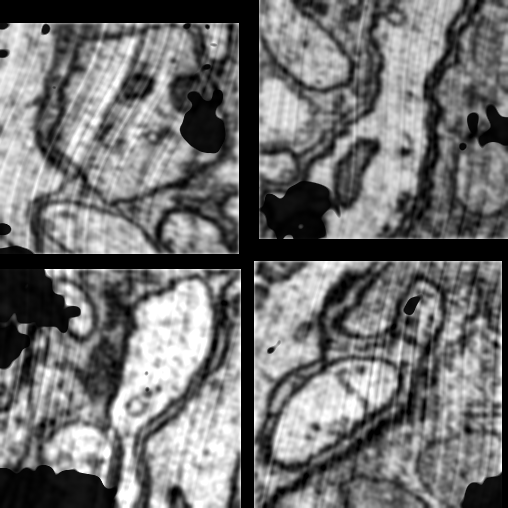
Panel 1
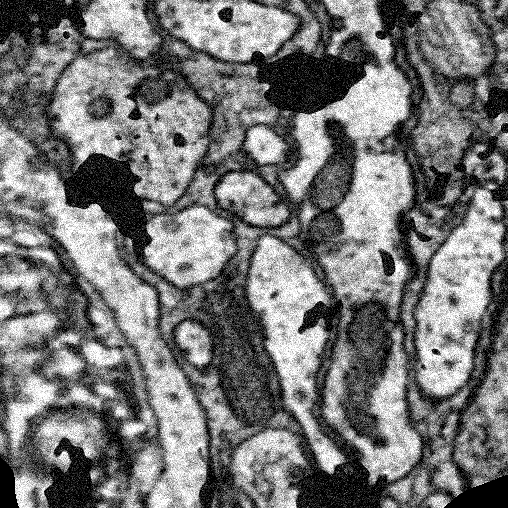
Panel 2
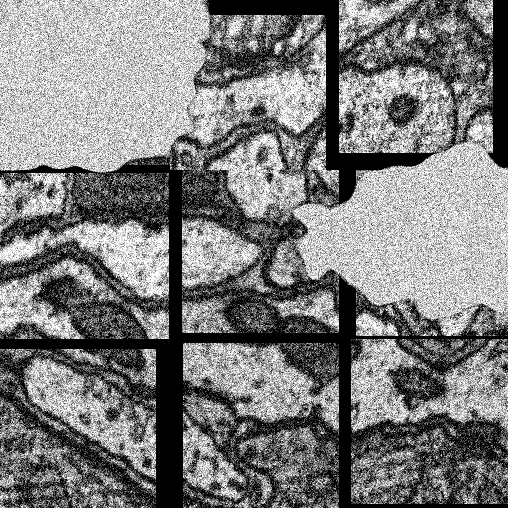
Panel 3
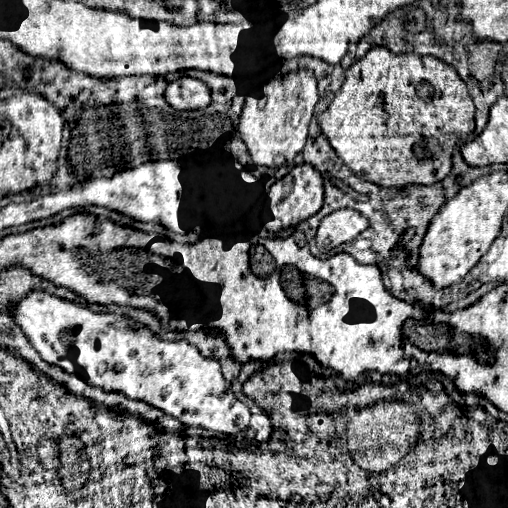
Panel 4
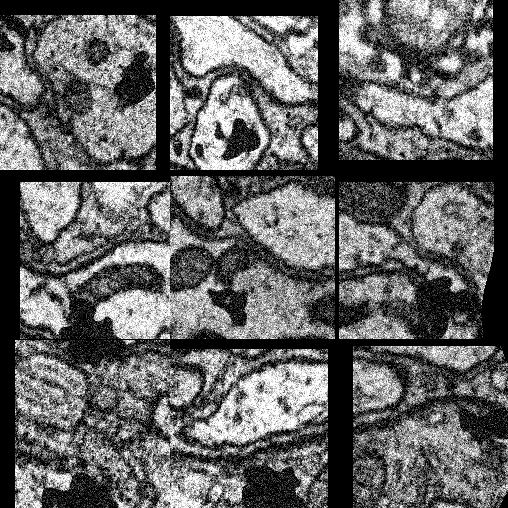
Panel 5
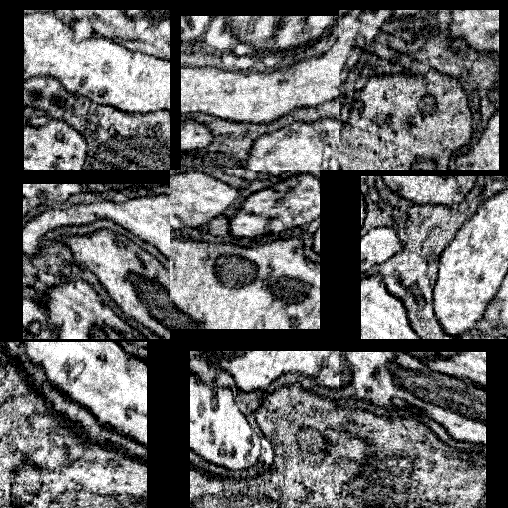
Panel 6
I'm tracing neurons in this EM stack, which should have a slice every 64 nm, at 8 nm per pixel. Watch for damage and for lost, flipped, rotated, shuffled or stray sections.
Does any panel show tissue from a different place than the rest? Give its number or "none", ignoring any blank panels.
none

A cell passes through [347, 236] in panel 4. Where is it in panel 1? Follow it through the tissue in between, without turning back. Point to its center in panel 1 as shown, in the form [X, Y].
[279, 166]

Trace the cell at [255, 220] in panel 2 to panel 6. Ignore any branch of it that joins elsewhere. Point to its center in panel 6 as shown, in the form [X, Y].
[282, 208]

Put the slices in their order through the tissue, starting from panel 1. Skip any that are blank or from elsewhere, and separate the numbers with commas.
1, 5, 2, 3, 4, 6

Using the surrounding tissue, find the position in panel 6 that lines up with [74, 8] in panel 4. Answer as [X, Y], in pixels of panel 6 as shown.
[110, 51]

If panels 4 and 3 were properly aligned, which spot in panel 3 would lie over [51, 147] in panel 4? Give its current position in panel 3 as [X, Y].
[55, 190]

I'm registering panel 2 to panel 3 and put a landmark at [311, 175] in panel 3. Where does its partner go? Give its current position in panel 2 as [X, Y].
[180, 205]

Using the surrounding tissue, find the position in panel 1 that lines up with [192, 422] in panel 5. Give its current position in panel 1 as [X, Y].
[401, 345]

